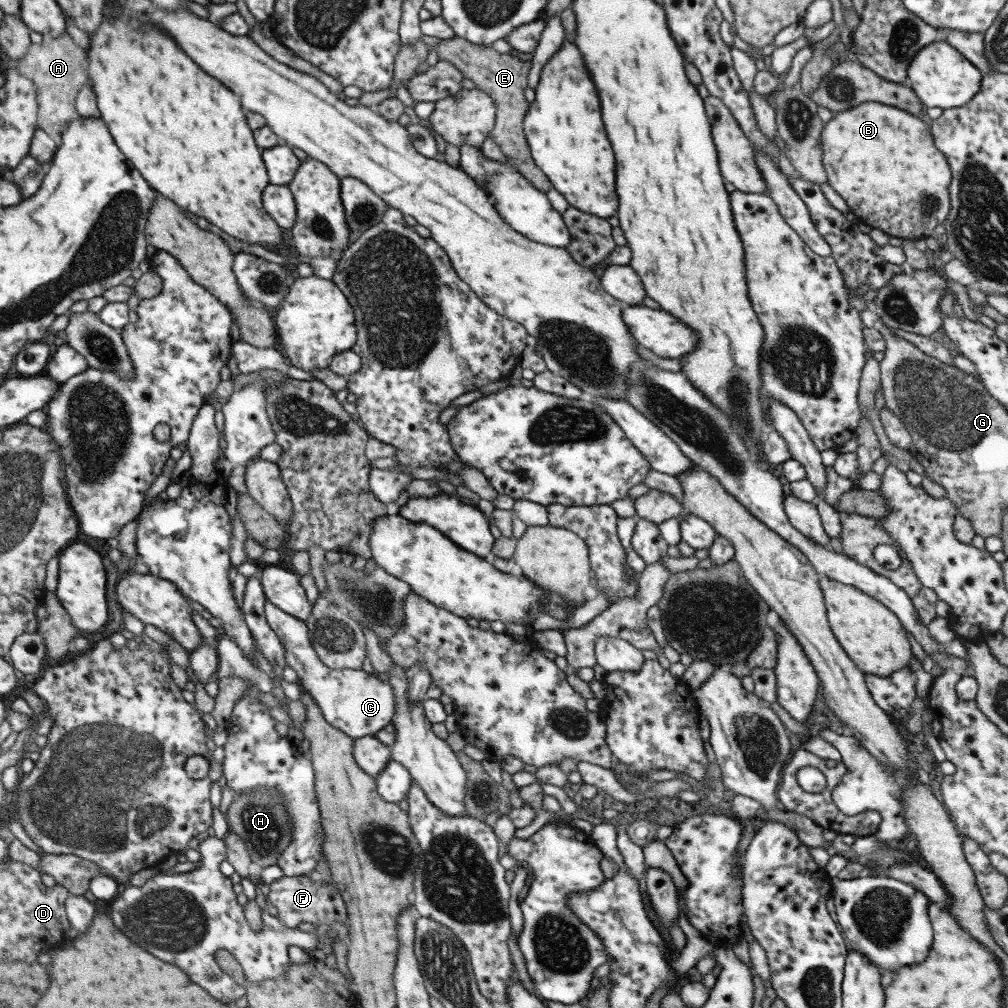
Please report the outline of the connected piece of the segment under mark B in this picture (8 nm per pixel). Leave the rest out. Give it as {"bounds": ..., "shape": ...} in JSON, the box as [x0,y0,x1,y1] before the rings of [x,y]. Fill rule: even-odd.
{"bounds":[820,102,951,240],"shape":[[[863,102],[835,114],[822,130],[820,142],[826,183],[843,198],[858,221],[881,234],[909,240],[929,237],[933,228],[942,224],[949,212],[951,174],[947,160],[935,150],[925,122],[893,106]]]}

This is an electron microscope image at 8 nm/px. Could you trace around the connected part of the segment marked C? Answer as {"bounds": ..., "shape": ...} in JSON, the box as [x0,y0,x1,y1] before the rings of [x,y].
{"bounds":[264,601,396,740],"shape":[[[269,601],[264,605],[264,618],[267,626],[279,637],[286,666],[295,671],[299,684],[311,695],[316,706],[320,708],[323,720],[329,726],[355,740],[374,735],[382,730],[383,726],[391,725],[396,706],[392,688],[386,681],[381,681],[379,676],[365,673],[362,669],[327,668],[311,649],[304,622],[285,614]]]}

